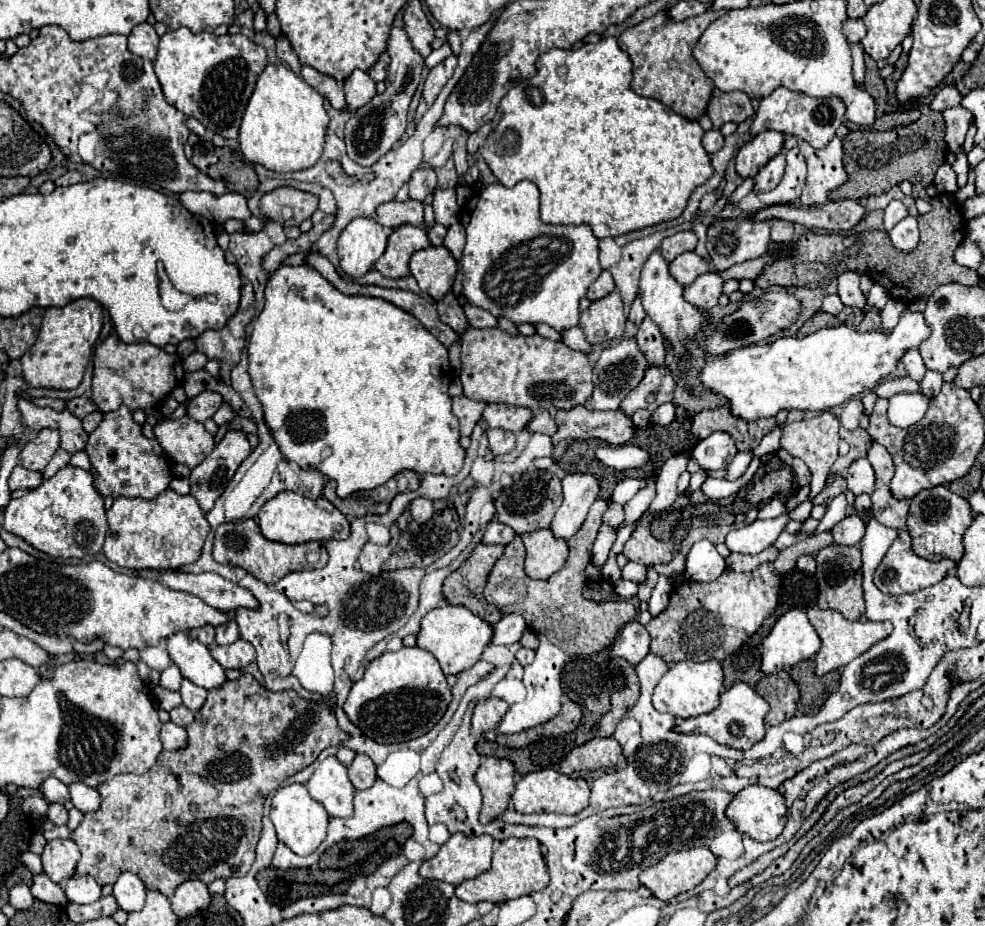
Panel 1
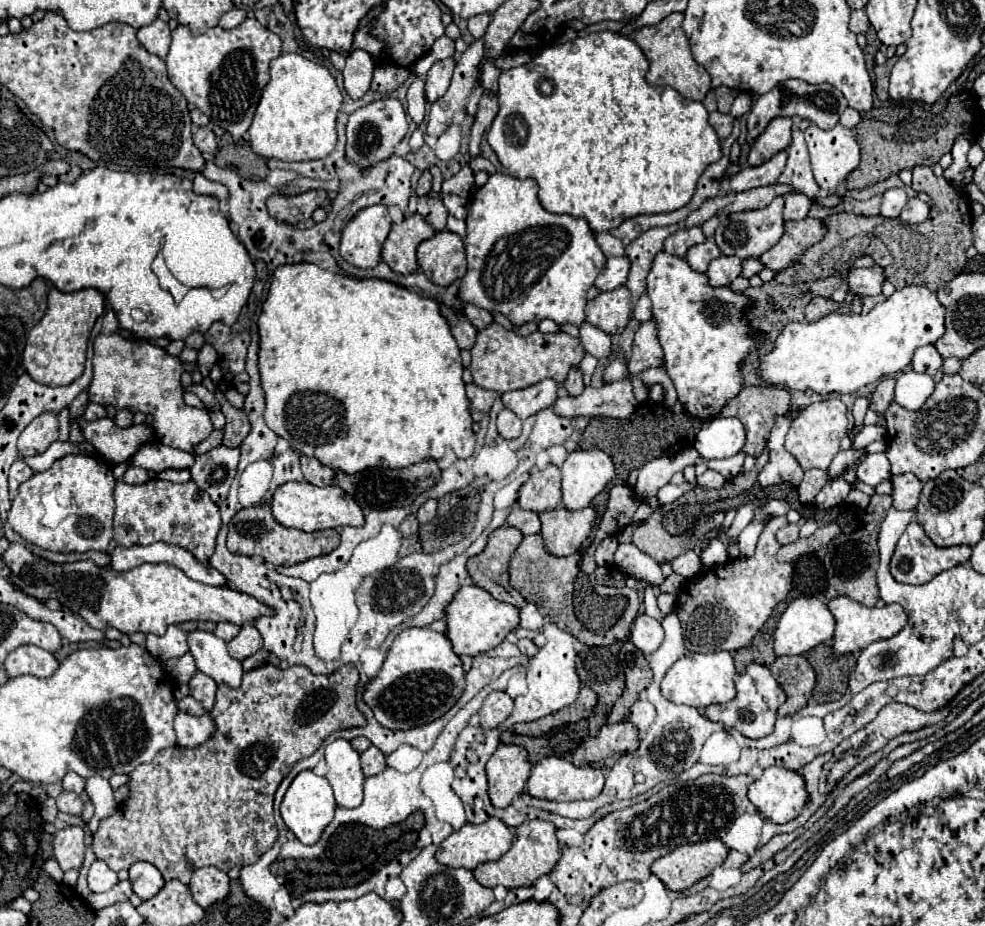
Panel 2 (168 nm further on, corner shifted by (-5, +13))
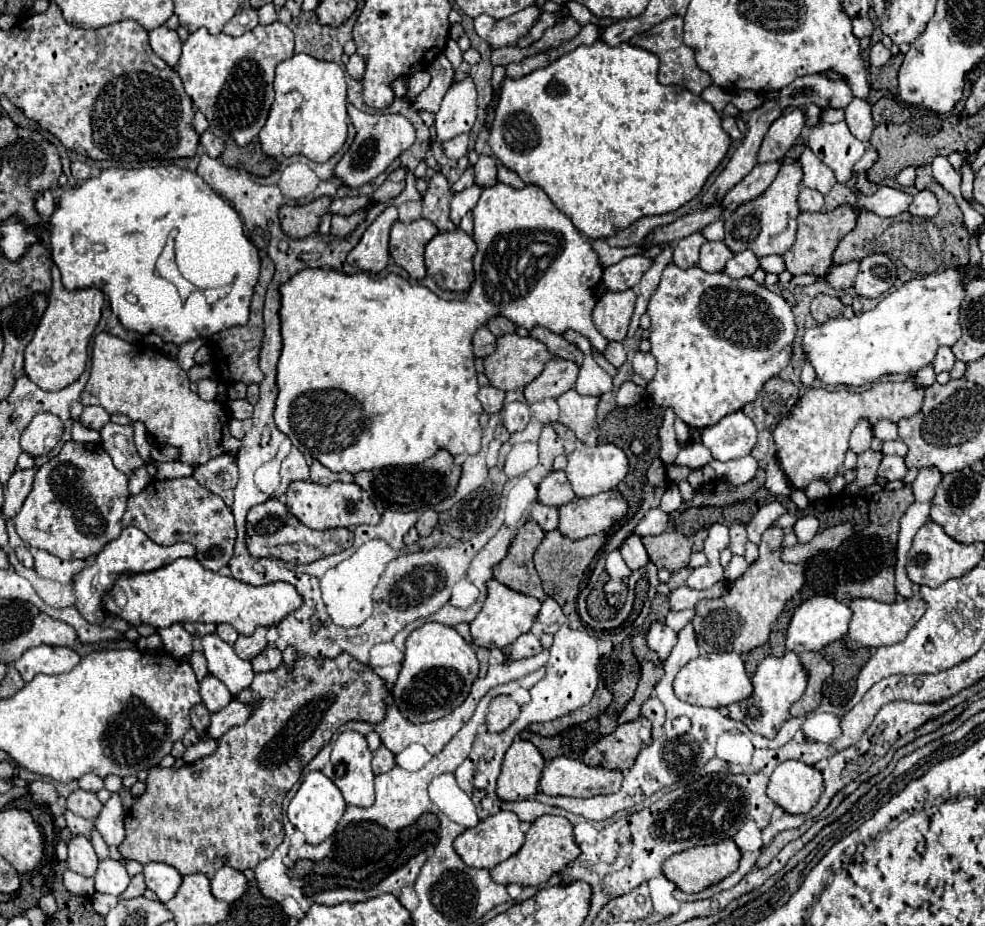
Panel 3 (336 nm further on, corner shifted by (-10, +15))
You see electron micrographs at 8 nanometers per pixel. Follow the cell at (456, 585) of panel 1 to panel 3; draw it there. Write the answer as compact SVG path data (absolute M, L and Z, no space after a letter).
M527 521L513 537L505 559L493 567L493 577L499 583L539 601L545 601L547 595L541 589L541 581L537 577L531 557L543 535L543 529L535 521Z

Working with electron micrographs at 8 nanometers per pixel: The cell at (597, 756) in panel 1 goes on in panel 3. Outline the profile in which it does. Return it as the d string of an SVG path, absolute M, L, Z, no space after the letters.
M645 717L619 725L611 735L595 741L583 755L585 765L625 771L635 763L637 753L651 743L651 725Z

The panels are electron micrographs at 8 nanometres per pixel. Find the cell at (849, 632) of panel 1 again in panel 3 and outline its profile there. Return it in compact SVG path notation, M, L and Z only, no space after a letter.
M851 599L849 609L853 617L849 621L847 633L847 649L861 649L861 647L883 647L899 643L907 637L909 629L923 617L927 605L923 599L897 599L895 603L879 603L875 599Z

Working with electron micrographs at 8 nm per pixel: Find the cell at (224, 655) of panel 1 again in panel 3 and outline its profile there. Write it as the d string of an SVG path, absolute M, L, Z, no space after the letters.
M257 627L255 629L255 633L253 635L239 635L239 639L235 641L235 645L233 645L233 649L235 649L235 653L241 657L241 659L253 659L255 655L259 655L265 647L267 647L267 639L265 639L265 635L267 635L267 627Z

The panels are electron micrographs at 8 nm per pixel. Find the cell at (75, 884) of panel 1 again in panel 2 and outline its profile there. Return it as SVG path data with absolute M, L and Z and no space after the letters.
M96 859L88 869L88 887L94 893L104 893L118 883L118 873L112 871L104 861Z

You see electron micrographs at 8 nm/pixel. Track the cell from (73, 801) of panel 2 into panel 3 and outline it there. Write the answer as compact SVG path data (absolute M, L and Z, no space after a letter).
M77 789L67 797L67 809L73 811L75 815L81 815L83 819L95 819L99 815L101 807L103 805L99 803L97 795L83 791L83 789Z

